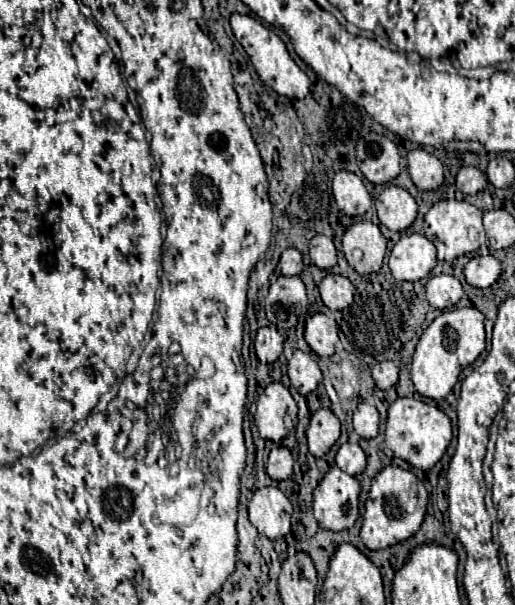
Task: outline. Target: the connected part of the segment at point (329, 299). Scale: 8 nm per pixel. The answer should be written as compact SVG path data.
M328 273L320 283L320 297L324 305L332 311L346 309L354 301L354 285L342 275Z

